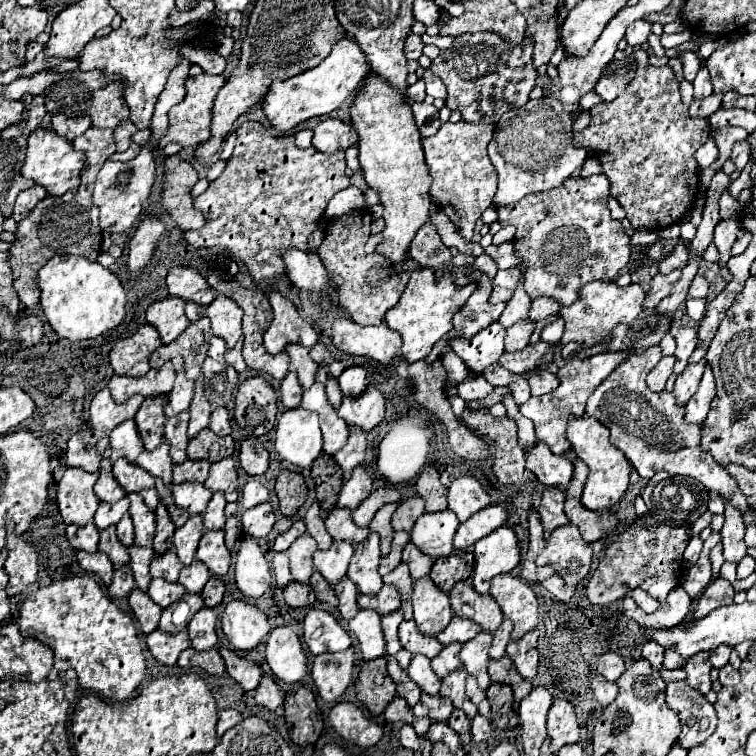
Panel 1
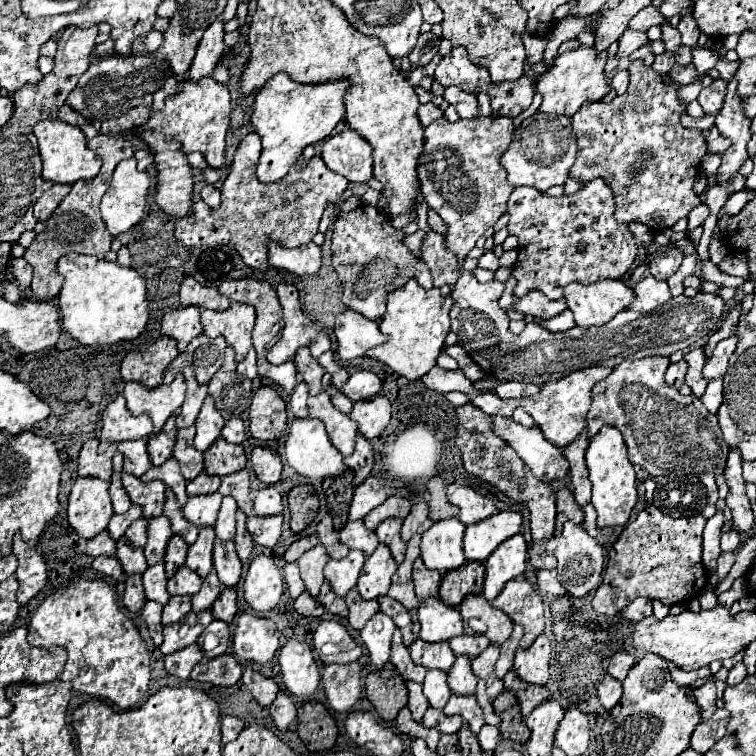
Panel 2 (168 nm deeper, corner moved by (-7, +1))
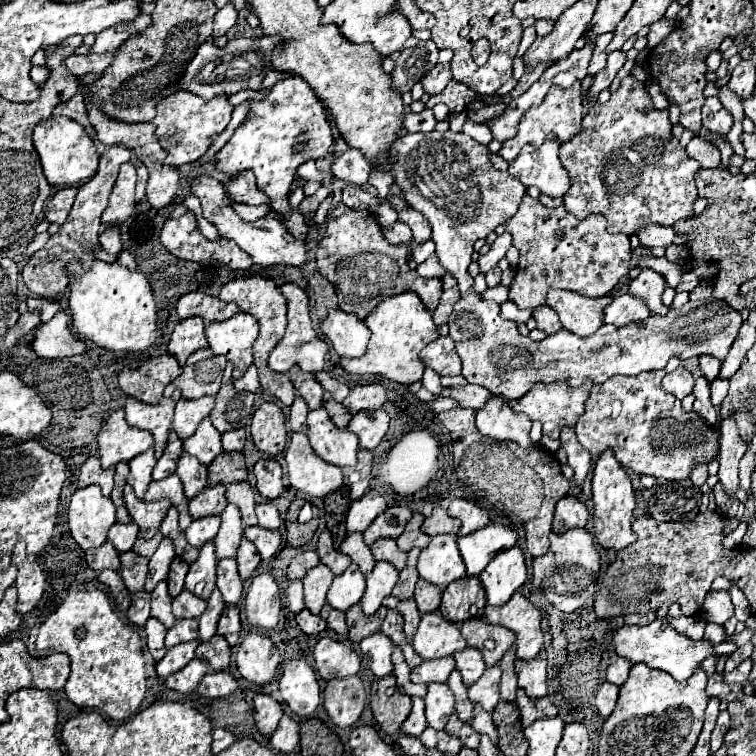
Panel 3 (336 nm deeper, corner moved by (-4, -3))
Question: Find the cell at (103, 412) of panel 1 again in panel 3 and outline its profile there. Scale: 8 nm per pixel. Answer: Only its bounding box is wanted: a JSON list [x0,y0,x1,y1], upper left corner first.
[98,408,154,468]

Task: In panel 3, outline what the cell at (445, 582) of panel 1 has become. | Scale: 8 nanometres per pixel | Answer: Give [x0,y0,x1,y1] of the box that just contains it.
[440,576,486,622]

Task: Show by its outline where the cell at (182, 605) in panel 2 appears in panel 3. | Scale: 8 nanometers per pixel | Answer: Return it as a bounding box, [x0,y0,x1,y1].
[166,618,198,648]

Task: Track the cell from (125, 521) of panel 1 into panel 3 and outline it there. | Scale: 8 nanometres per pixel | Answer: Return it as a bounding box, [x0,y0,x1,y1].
[132,532,162,556]

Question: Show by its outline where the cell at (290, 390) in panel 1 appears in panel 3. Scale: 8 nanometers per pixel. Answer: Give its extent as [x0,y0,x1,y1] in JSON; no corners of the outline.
[290,396,308,432]

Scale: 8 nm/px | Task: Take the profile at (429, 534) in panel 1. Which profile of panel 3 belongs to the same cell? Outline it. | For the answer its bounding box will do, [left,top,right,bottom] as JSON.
[418,534,466,588]

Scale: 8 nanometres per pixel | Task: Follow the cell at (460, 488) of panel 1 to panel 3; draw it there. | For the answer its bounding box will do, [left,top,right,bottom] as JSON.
[448,498,490,536]

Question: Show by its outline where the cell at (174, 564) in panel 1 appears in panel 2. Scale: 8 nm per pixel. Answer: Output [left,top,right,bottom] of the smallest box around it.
[167,566,203,596]

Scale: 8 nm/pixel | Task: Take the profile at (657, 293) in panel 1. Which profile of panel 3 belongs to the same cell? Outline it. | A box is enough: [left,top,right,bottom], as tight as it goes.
[604,294,650,326]

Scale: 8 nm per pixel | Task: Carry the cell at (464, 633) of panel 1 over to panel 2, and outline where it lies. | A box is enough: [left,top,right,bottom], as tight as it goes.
[449,634,489,660]

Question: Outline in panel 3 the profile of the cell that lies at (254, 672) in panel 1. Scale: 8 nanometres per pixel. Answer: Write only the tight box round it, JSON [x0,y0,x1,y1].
[246,690,282,736]

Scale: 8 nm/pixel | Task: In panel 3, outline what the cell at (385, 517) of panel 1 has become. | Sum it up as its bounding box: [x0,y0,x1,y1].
[370,538,406,570]

